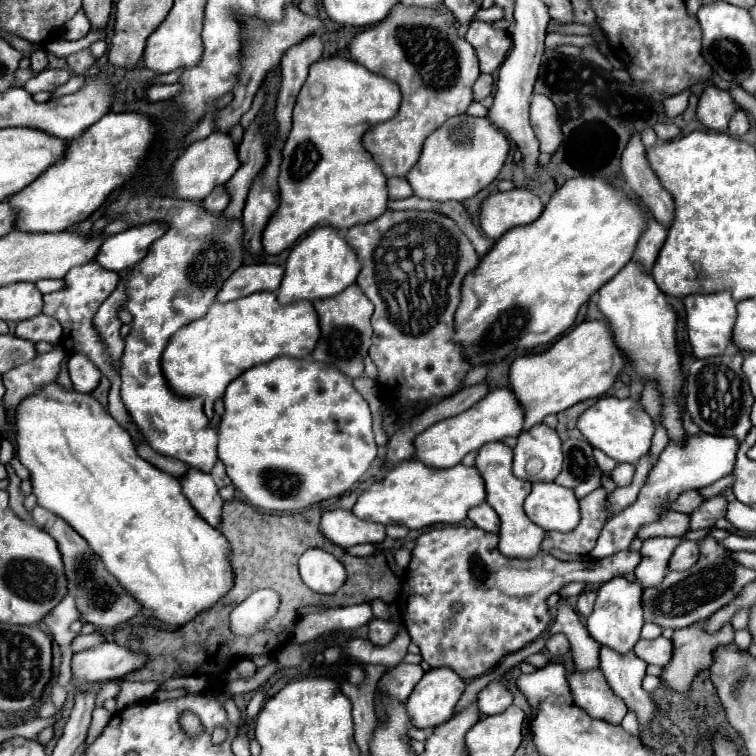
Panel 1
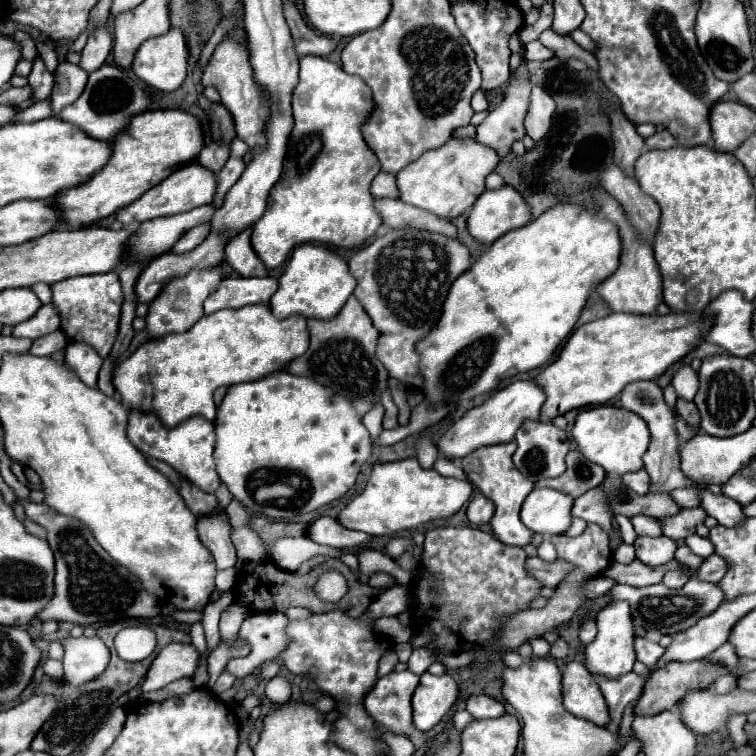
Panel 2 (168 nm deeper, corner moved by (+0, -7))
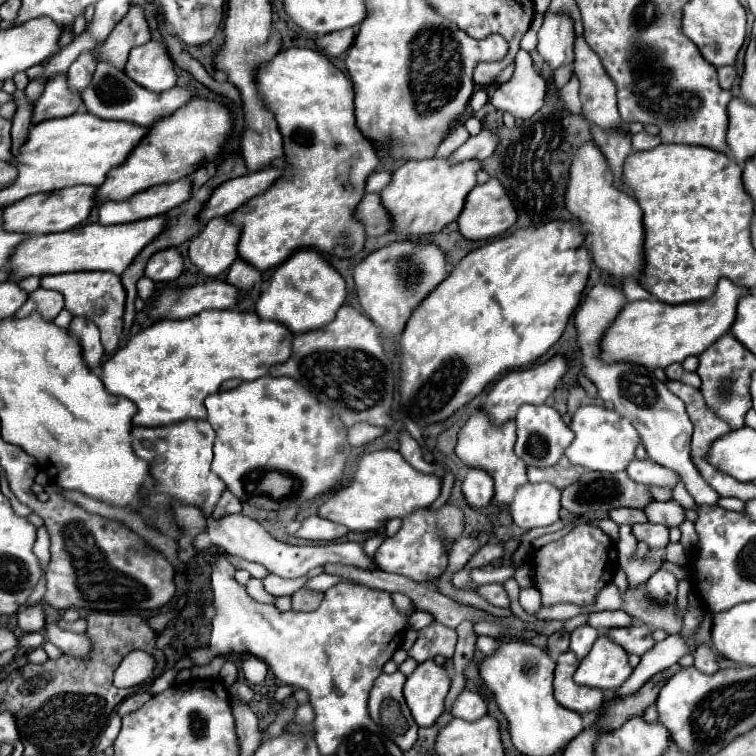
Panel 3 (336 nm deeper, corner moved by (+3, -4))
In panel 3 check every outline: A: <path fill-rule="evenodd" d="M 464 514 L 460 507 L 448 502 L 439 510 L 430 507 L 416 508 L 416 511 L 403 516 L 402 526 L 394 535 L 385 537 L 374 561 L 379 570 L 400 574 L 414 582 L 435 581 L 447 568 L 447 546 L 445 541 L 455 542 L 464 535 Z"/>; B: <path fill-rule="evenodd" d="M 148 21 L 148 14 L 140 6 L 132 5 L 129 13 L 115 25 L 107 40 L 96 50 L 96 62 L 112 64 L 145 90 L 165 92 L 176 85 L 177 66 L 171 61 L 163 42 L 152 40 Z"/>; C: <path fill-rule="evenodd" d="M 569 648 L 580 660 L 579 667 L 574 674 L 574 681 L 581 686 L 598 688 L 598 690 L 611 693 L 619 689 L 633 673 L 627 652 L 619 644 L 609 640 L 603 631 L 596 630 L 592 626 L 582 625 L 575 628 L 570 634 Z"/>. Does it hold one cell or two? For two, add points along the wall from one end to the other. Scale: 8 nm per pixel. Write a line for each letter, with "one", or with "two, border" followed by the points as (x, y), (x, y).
A: one
B: two, border (151, 39), (130, 51), (123, 68), (124, 70)
C: two, border (602, 633), (596, 638), (582, 660)

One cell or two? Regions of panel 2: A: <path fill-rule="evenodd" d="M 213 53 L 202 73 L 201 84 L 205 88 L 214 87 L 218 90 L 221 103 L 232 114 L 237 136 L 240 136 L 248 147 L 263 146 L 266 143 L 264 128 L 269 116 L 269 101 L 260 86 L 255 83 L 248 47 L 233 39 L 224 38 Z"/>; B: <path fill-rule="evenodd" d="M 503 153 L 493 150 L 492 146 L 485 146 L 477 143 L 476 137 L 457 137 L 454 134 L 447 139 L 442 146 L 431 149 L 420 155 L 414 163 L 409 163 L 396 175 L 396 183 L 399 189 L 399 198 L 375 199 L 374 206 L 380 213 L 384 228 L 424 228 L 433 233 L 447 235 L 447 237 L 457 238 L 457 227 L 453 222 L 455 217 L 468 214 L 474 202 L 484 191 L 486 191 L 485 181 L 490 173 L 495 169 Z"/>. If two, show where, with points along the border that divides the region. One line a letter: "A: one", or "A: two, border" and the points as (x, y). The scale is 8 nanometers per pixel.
A: one
B: two, border (399, 197), (407, 204), (424, 208), (433, 214), (452, 220)

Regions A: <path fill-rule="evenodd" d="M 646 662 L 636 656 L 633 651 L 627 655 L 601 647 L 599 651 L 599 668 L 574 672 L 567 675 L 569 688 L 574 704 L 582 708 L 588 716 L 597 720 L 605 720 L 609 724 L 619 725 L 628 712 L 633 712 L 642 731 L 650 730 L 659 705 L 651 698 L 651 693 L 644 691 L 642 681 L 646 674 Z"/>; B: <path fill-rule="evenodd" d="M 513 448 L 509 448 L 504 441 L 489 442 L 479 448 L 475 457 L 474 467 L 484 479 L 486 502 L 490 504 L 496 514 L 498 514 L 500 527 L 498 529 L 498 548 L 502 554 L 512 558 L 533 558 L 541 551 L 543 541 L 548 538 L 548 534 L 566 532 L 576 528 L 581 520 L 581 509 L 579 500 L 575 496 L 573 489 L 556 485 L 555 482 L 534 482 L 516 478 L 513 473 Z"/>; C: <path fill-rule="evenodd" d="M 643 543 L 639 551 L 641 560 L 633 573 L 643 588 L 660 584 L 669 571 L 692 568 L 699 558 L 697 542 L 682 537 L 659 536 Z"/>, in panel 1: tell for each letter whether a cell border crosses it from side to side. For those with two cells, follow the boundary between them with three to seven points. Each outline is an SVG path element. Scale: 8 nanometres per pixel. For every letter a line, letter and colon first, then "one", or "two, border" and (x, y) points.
A: two, border (599, 666), (607, 684), (622, 700), (622, 703), (629, 711)
B: two, border (532, 483), (527, 496), (523, 500), (522, 508), (524, 513), (534, 523), (548, 533)
C: two, border (682, 540), (673, 550), (667, 561), (668, 571)

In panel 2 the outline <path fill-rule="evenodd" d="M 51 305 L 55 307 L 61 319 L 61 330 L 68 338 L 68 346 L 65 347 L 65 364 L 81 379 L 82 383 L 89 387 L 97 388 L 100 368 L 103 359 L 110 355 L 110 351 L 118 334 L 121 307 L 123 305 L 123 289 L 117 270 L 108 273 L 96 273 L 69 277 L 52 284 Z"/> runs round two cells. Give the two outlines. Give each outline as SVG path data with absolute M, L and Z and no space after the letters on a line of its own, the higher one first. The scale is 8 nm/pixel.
M117 270L69 277L52 284L51 305L61 319L61 330L70 343L85 343L92 347L100 358L106 359L118 334L123 289Z
M68 343L65 347L65 364L89 387L97 388L102 358L85 343Z

